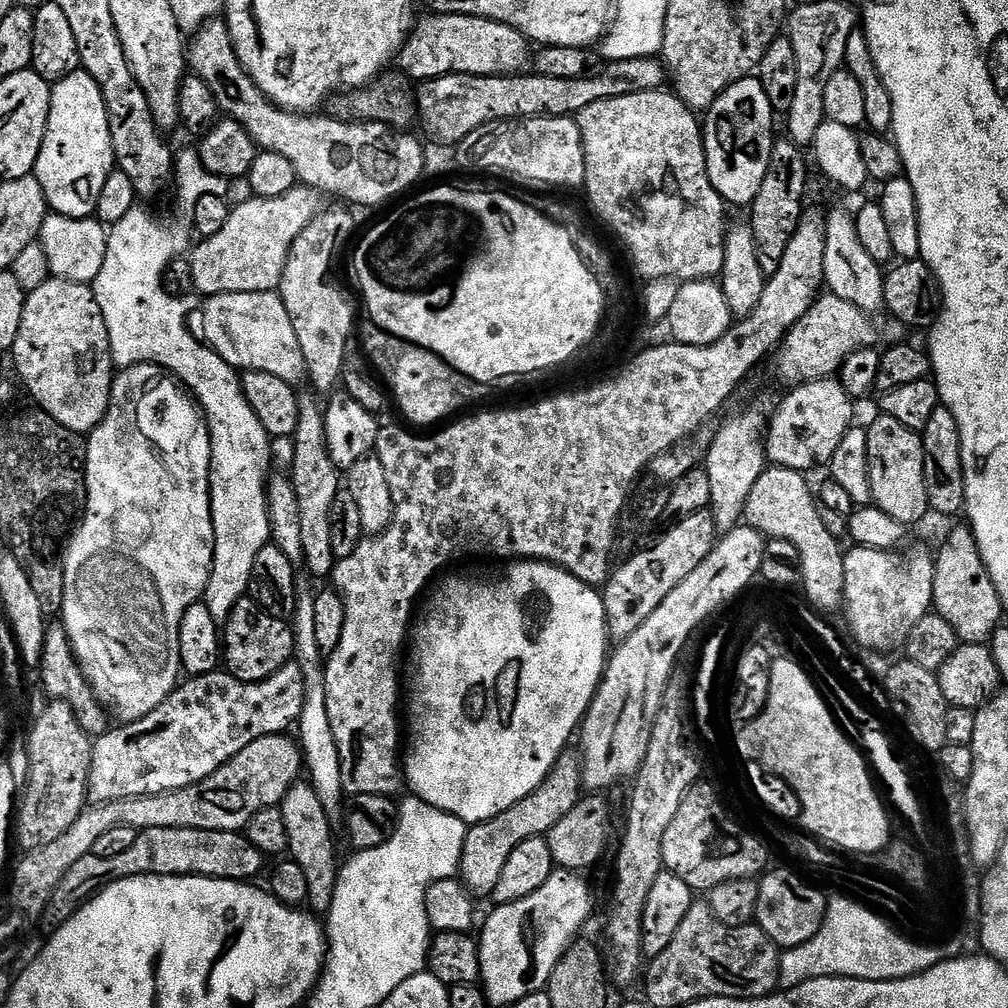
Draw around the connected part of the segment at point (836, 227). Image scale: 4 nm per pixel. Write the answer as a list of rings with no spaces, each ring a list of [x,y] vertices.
[[[836,212],[827,217],[828,233],[826,234],[826,258],[824,259],[824,283],[831,295],[850,302],[850,306],[858,306],[858,310],[869,314],[883,313],[884,278],[882,265],[874,262],[870,254],[866,254],[862,242],[858,242],[858,230],[853,213]]]

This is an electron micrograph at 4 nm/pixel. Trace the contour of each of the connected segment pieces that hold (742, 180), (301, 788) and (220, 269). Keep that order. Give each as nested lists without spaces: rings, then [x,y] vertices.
[[[759,78],[735,80],[716,97],[716,101],[707,108],[705,116],[708,117],[702,120],[704,153],[708,177],[714,190],[718,190],[725,205],[751,206],[758,190],[762,190],[762,178],[766,178],[774,143],[774,113],[762,82]]]
[[[297,782],[286,794],[283,804],[279,805],[282,818],[286,822],[288,852],[291,859],[302,866],[308,887],[307,907],[316,914],[327,914],[334,900],[338,863],[336,864],[336,840],[332,837],[333,820],[322,806],[318,794],[311,783]]]
[[[297,186],[292,188],[286,194],[282,194],[278,198],[271,200],[270,198],[253,198],[244,204],[235,205],[229,211],[228,221],[226,226],[222,226],[222,230],[218,230],[218,234],[207,237],[206,242],[200,242],[200,245],[196,248],[196,253],[192,256],[192,284],[197,288],[198,291],[204,292],[205,297],[210,296],[221,296],[222,294],[234,294],[235,292],[274,292],[279,289],[280,279],[284,273],[284,267],[288,261],[288,251],[292,249],[292,243],[304,233],[305,228],[312,223],[314,217],[317,215],[316,204],[312,201],[314,197],[313,189],[307,186]]]

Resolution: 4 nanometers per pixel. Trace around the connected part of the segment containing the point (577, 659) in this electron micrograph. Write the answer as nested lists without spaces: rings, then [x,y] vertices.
[[[520,558],[517,561],[517,564],[510,565],[497,580],[492,576],[448,576],[445,580],[437,579],[431,585],[432,593],[430,588],[423,597],[410,628],[412,673],[406,676],[408,724],[406,720],[402,776],[407,787],[409,784],[412,787],[411,791],[420,800],[438,810],[450,813],[451,816],[457,816],[469,826],[481,824],[484,820],[510,810],[510,806],[522,802],[522,798],[538,790],[538,786],[556,765],[556,759],[561,752],[569,747],[568,739],[571,736],[573,739],[574,733],[581,727],[583,718],[588,713],[588,707],[596,696],[596,688],[604,676],[606,661],[610,655],[608,615],[604,609],[603,595],[593,585],[584,584],[577,576],[570,574],[565,568],[559,568],[557,564],[533,558]]]

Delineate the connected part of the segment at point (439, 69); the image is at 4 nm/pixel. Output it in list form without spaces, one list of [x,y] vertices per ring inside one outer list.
[[[428,14],[404,44],[400,64],[409,77],[417,81],[436,80],[440,76],[515,76],[528,64],[530,41],[517,28],[485,20],[482,16],[459,14]]]

